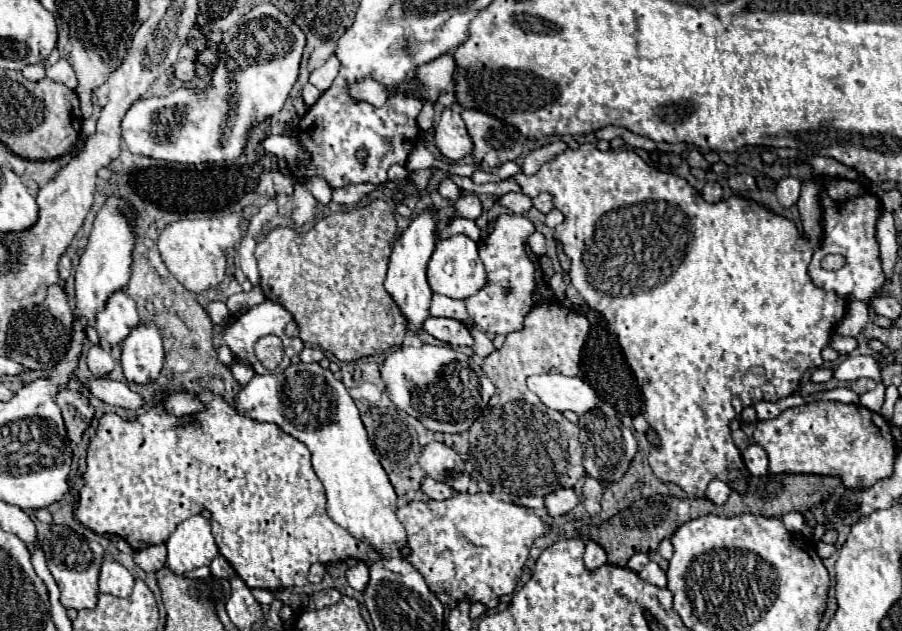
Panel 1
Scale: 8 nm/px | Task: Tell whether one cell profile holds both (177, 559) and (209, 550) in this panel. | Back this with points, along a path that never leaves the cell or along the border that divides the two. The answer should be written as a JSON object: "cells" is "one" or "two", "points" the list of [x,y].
{"cells":"one","points":[[186,549]]}

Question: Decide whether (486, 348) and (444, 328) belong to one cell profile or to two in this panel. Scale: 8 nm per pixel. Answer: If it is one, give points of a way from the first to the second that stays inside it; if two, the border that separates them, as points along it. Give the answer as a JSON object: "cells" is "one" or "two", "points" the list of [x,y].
{"cells":"two","points":[[469,328],[470,333],[472,334],[472,337],[475,341],[475,345],[473,346],[473,348]]}

